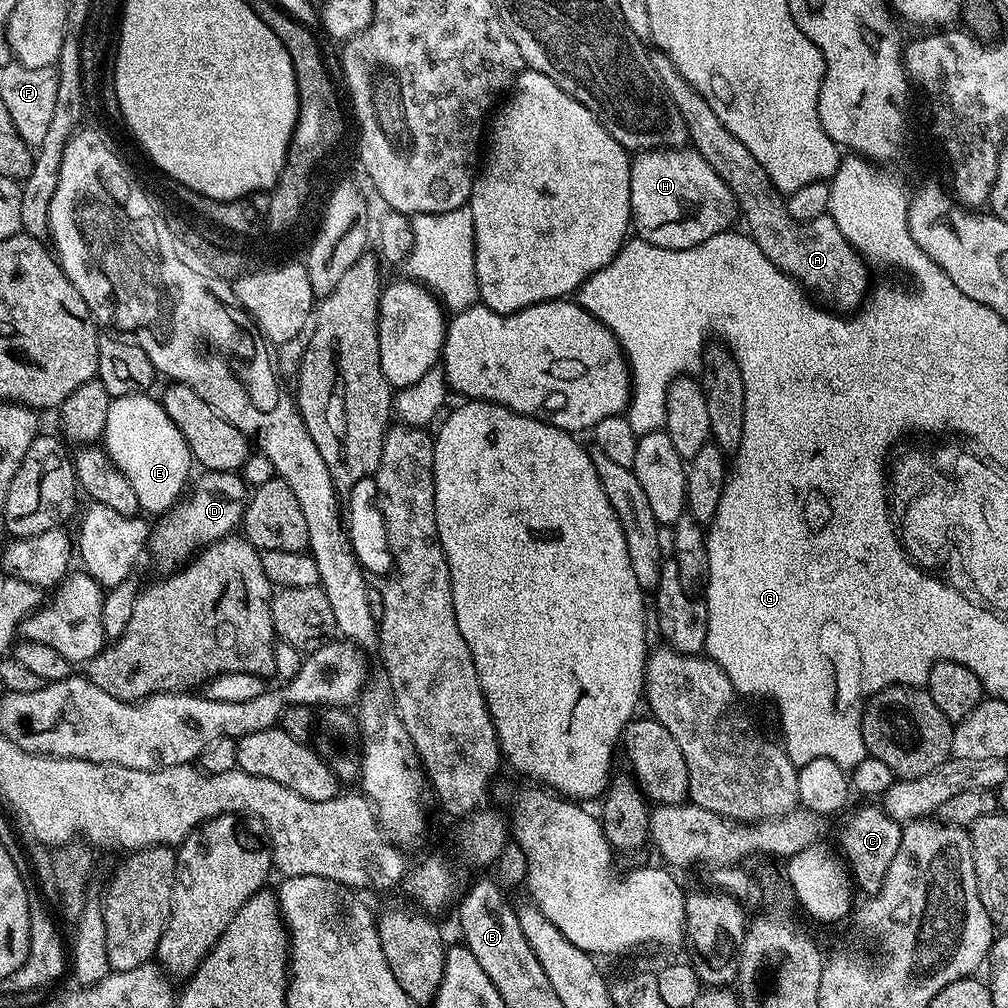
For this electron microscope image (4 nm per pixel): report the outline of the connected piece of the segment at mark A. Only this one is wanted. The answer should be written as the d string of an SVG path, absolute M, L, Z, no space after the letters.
M652 50L648 57L666 94L674 102L674 106L678 106L678 114L682 114L691 147L702 159L710 162L714 174L718 174L718 178L726 182L726 186L736 197L742 220L748 223L747 235L751 236L758 250L762 250L762 254L766 254L766 258L770 258L770 262L774 262L778 270L785 272L791 280L811 293L821 305L835 306L840 310L859 305L870 292L869 265L842 234L836 219L827 214L805 221L790 218L785 193L779 192L772 185L772 179L765 176L758 158L754 158L754 154L750 154L750 150L746 150L746 146L742 146L742 142L738 142L738 138L734 138L734 134L730 134L730 130L722 126L722 118L714 114L710 102L706 102L706 98L702 98L702 94L698 94L698 90L694 90L694 86L690 86L686 78L682 78L676 64L670 62L665 52Z

